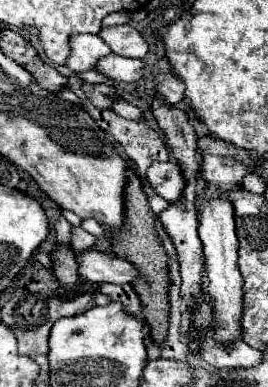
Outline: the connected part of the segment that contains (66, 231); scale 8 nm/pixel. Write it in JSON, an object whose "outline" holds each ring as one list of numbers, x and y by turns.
{"outline":[[59,217,59,221,55,223,55,231,57,231,57,241,59,245,69,245,71,243,71,223,65,217]]}

